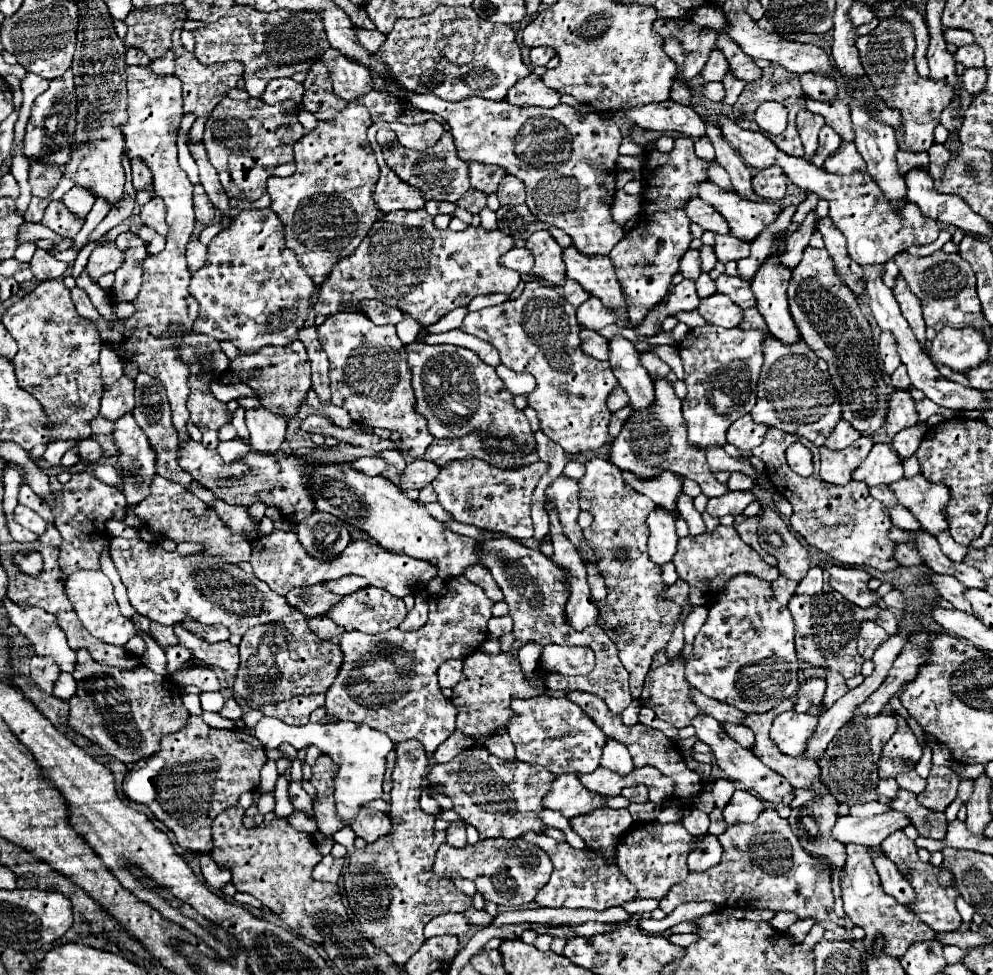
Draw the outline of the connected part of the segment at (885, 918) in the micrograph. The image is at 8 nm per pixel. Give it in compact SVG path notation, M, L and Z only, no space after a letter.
M855 844L845 846L845 854L847 854L847 862L845 862L843 876L841 876L841 898L845 902L845 914L849 916L849 920L867 932L867 936L863 940L867 950L871 950L877 934L883 934L885 952L889 956L903 956L903 952L913 942L935 938L935 932L931 928L927 928L923 922L919 922L919 918L915 918L915 914L909 908L901 906L899 902L895 902L889 894L885 894L881 890L877 870L875 870L869 850L865 846L855 846Z

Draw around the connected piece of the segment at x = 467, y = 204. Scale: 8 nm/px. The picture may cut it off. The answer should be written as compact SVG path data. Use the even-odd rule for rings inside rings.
M471 188L471 190L467 190L467 192L459 198L457 206L465 208L465 210L471 212L471 214L479 214L479 212L487 206L487 194L483 194L483 192Z

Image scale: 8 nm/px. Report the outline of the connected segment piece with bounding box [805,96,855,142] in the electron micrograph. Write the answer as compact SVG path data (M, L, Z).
M807 98L807 110L813 114L821 114L825 118L825 122L829 126L833 126L837 130L837 134L841 136L841 140L845 142L853 142L855 134L851 130L851 112L845 100L835 100L835 102L815 102L811 98Z

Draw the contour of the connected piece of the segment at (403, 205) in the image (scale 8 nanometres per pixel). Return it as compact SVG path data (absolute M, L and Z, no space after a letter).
M380 168L379 182L373 194L373 200L381 208L381 212L393 210L421 210L425 208L423 192L407 186L391 168Z

